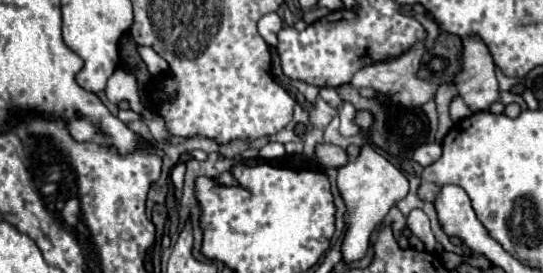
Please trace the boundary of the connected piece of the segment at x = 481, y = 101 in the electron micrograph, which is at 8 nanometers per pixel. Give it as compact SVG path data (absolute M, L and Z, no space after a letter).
M465 38L463 72L455 76L455 86L471 112L489 110L493 102L501 100L495 72L487 68L495 68L491 54L487 54L487 46L483 46L479 38Z

